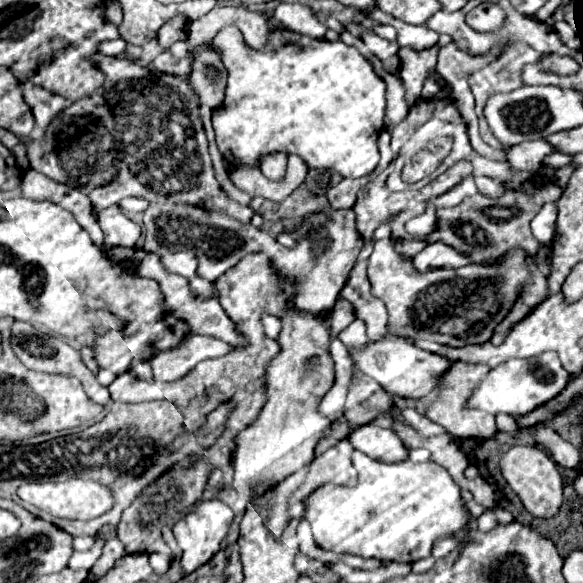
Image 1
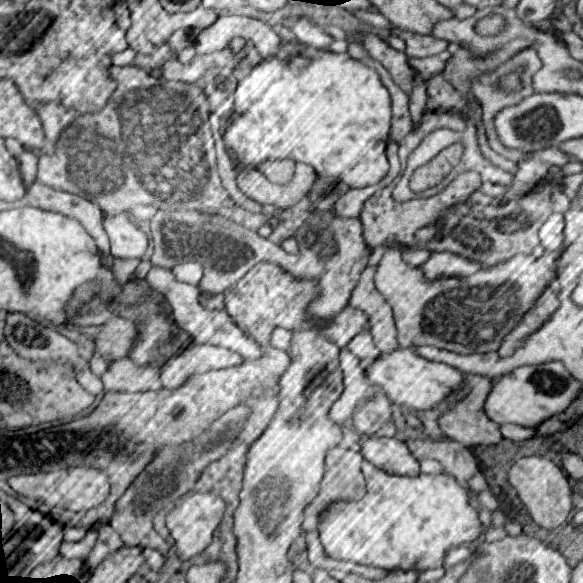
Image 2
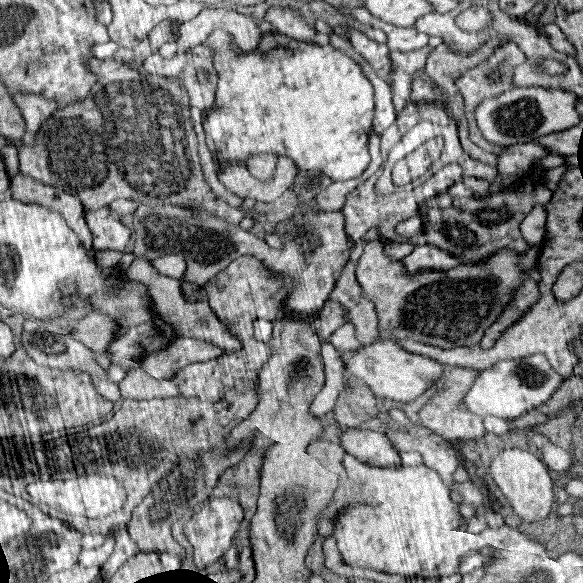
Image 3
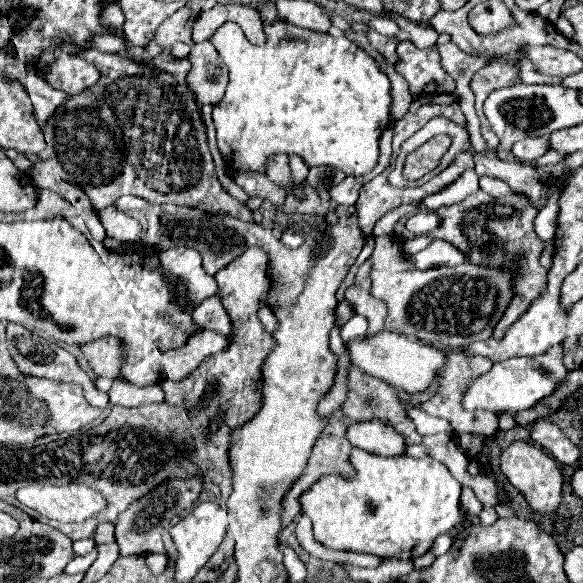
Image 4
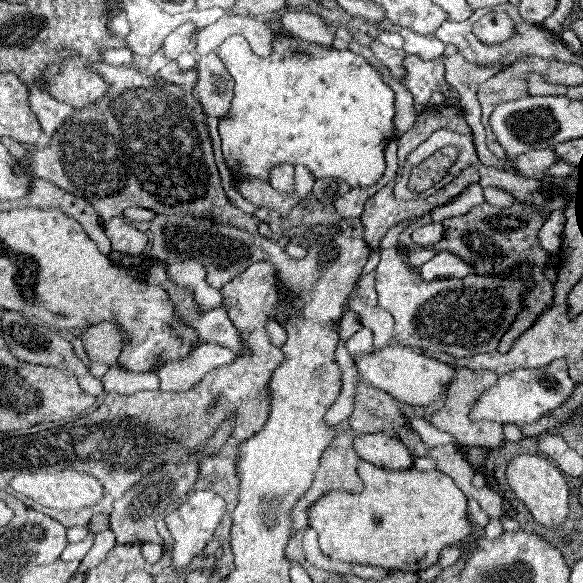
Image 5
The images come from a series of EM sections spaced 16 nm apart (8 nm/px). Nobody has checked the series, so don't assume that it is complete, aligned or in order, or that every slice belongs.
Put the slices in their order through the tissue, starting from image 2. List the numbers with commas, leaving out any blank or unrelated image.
2, 3, 1, 5, 4

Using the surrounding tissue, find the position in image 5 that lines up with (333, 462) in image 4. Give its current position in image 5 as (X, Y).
(338, 474)

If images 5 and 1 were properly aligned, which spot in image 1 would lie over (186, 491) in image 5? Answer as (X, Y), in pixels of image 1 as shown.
(193, 500)

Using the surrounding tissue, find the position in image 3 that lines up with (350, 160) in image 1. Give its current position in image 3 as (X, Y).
(339, 162)

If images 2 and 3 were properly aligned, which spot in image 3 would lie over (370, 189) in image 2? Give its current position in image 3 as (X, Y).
(352, 182)

